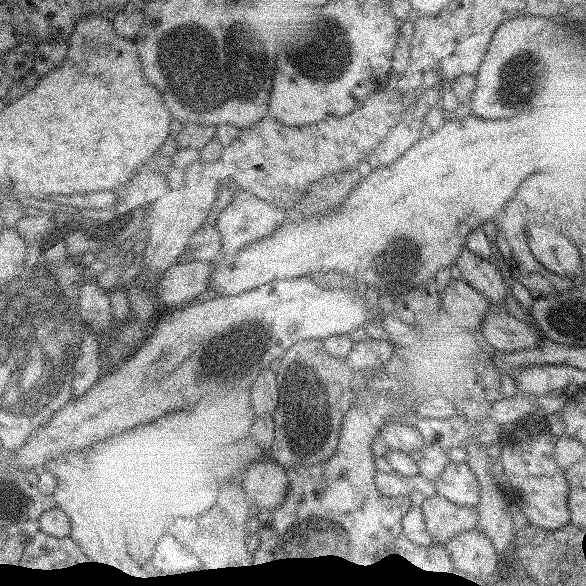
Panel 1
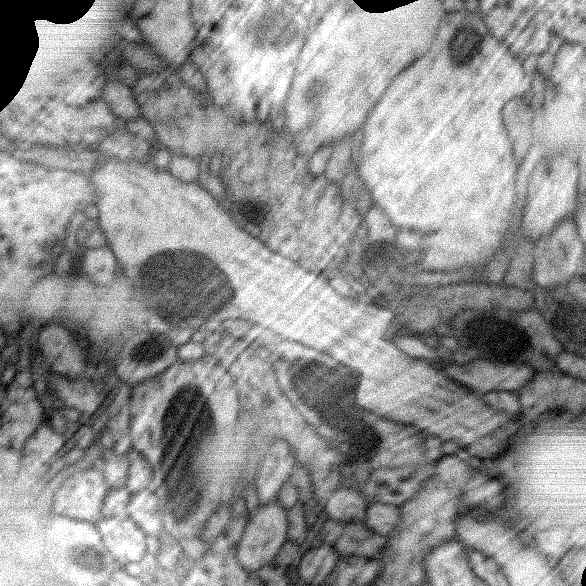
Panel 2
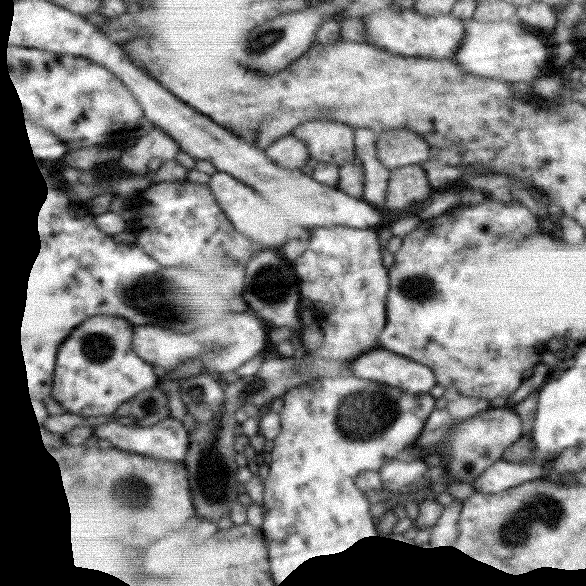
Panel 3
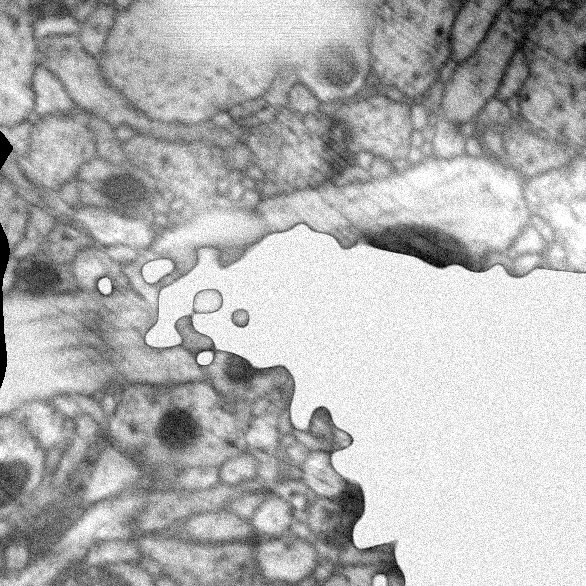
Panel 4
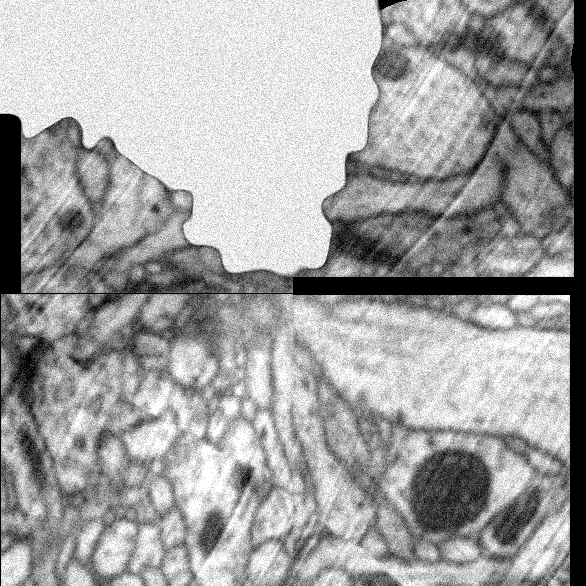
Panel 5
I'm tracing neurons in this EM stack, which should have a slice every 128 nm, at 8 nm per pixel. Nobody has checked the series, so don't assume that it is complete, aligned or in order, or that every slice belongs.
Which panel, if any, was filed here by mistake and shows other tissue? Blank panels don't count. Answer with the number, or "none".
3

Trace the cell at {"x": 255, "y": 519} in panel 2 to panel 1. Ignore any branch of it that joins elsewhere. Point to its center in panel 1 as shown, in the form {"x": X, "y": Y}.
{"x": 267, "y": 484}

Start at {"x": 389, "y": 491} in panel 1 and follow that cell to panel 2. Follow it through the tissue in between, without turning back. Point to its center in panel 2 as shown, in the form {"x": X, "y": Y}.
{"x": 145, "y": 512}

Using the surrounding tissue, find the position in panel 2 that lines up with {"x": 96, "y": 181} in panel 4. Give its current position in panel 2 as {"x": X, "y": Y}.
{"x": 532, "y": 329}

